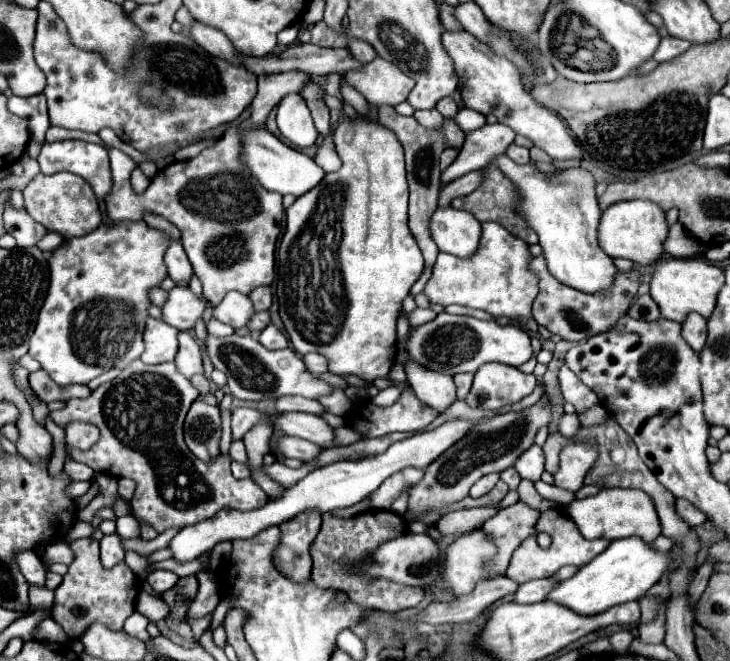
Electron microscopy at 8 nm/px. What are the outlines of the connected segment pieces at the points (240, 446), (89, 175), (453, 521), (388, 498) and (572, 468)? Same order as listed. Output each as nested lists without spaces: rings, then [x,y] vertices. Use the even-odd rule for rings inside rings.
[[[242,440],[232,442],[229,454],[232,457],[232,460],[247,464],[247,452]]]
[[[68,140],[44,144],[38,156],[42,174],[56,174],[62,170],[82,176],[94,190],[94,194],[104,200],[112,188],[112,174],[108,162],[108,150],[100,144],[84,140]]]
[[[496,504],[494,506],[482,506],[482,508],[464,508],[464,510],[444,514],[438,520],[436,528],[442,532],[442,536],[454,534],[454,532],[466,532],[466,530],[482,526],[494,514],[496,514]]]
[[[404,468],[396,474],[386,479],[386,482],[370,496],[372,500],[372,508],[374,510],[390,510],[392,502],[412,484],[416,484],[422,478],[424,470],[416,470],[416,468]]]
[[[572,442],[560,452],[560,470],[554,474],[554,484],[570,492],[584,486],[584,476],[596,460],[596,448],[592,444]]]

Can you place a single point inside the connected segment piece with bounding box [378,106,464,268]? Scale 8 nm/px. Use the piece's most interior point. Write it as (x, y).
(423, 146)

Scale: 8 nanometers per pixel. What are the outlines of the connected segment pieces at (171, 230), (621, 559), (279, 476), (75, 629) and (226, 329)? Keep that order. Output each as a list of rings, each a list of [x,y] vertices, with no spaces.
[[[146,212],[146,214],[144,214],[144,221],[148,222],[150,226],[154,226],[156,229],[164,230],[167,234],[173,234],[171,237],[175,240],[181,239],[180,230],[177,227],[174,227],[166,218],[156,216],[156,214],[152,214],[152,212]]]
[[[640,538],[614,540],[602,554],[582,566],[572,578],[558,582],[546,598],[560,606],[566,606],[580,616],[596,616],[616,604],[624,604],[628,600],[644,596],[652,588],[652,584],[656,584],[658,578],[668,572],[670,562],[670,554],[654,554],[654,550]]]
[[[274,462],[274,464],[263,468],[266,475],[280,483],[285,489],[294,486],[312,470],[313,466],[310,463],[303,464],[299,469],[292,469],[279,462]]]
[[[80,538],[70,542],[76,558],[68,566],[62,584],[54,590],[52,618],[64,628],[70,638],[80,638],[84,626],[92,622],[104,622],[112,630],[122,630],[126,618],[134,612],[134,600],[142,588],[142,580],[126,566],[126,562],[114,568],[104,568],[100,562],[98,542],[92,538]]]
[[[212,318],[210,322],[208,322],[208,334],[210,336],[230,336],[234,332],[234,328],[232,326],[228,326],[228,324],[222,324],[222,322],[218,322],[216,318]]]

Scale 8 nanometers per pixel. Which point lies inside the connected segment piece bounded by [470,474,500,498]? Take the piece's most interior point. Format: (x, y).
(486, 483)

